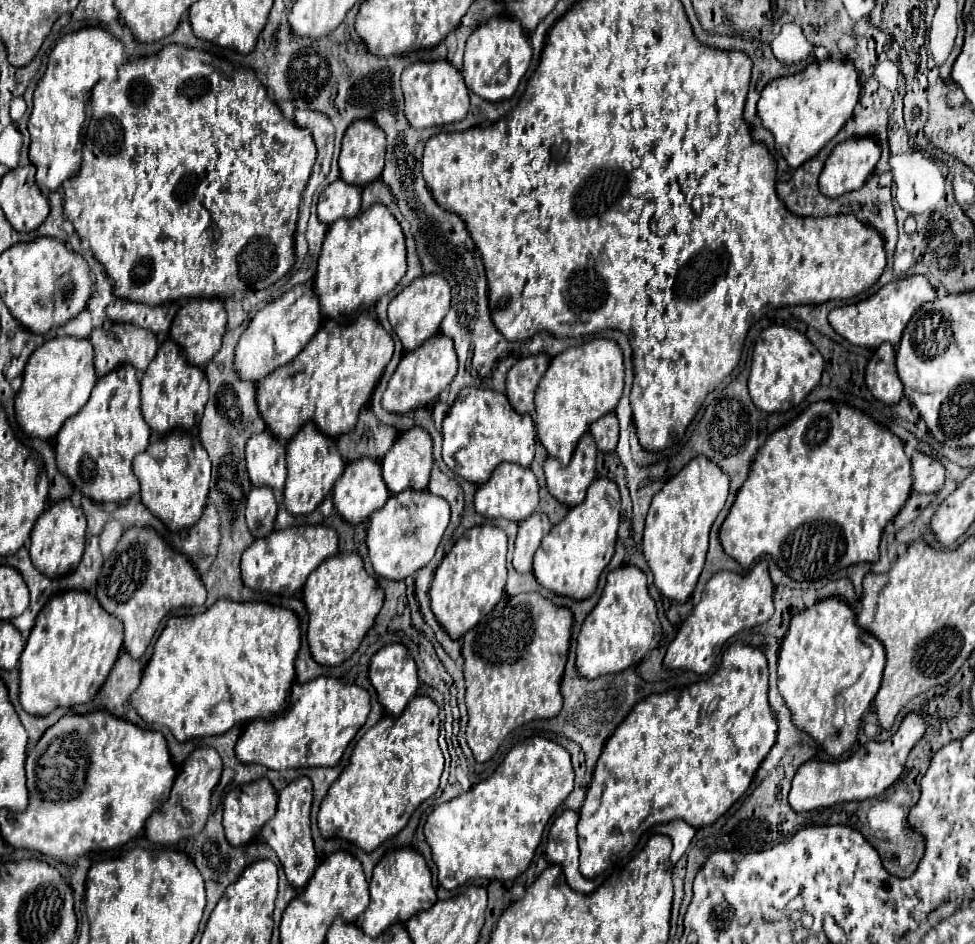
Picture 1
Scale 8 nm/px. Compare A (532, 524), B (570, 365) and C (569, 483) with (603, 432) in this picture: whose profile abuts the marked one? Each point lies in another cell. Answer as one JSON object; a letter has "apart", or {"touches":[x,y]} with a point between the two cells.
{"A":"apart","B":{"touches":[599,418]},"C":{"touches":[594,440]}}

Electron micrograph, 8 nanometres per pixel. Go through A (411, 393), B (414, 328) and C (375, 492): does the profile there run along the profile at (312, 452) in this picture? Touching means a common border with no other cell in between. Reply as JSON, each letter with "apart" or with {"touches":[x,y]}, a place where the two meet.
{"A":"apart","B":"apart","C":{"touches":[337,479]}}

